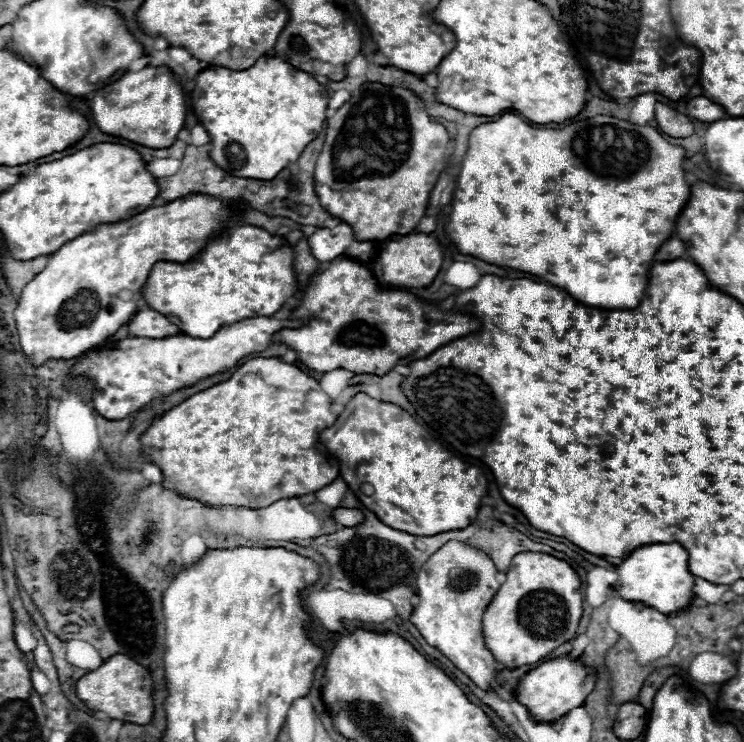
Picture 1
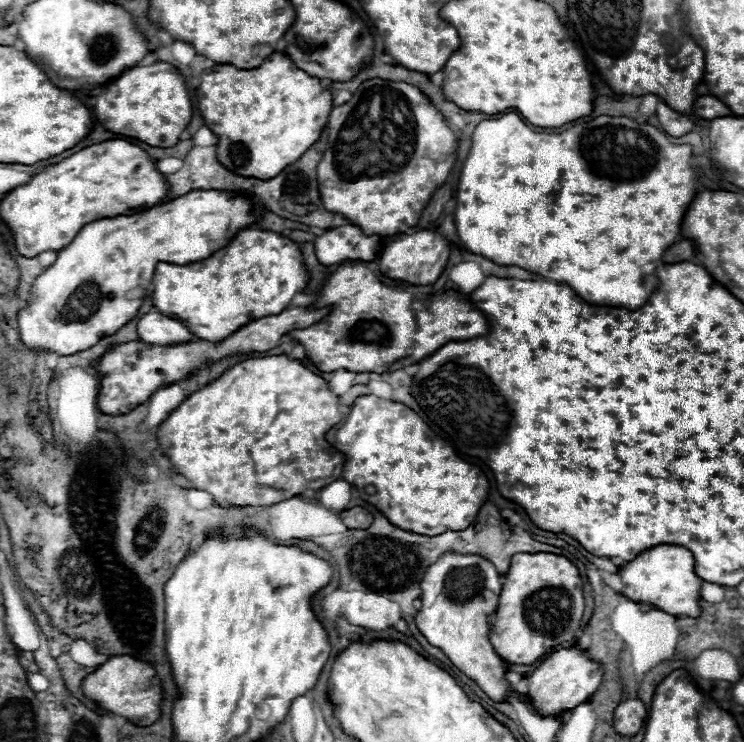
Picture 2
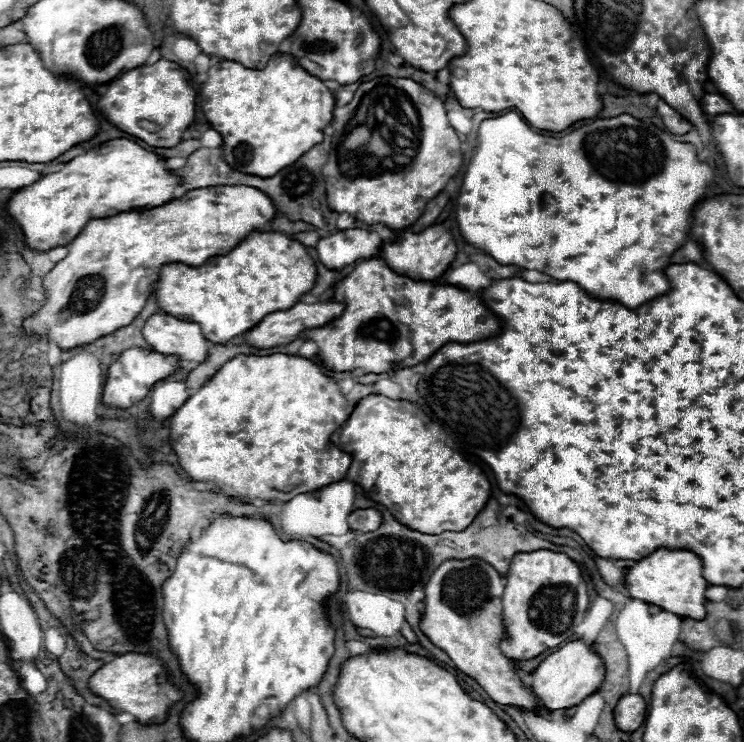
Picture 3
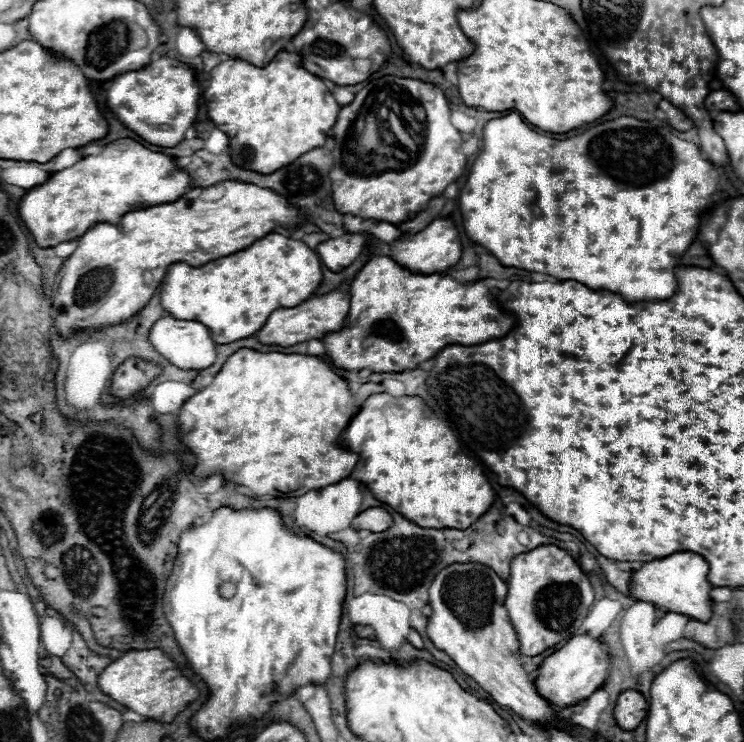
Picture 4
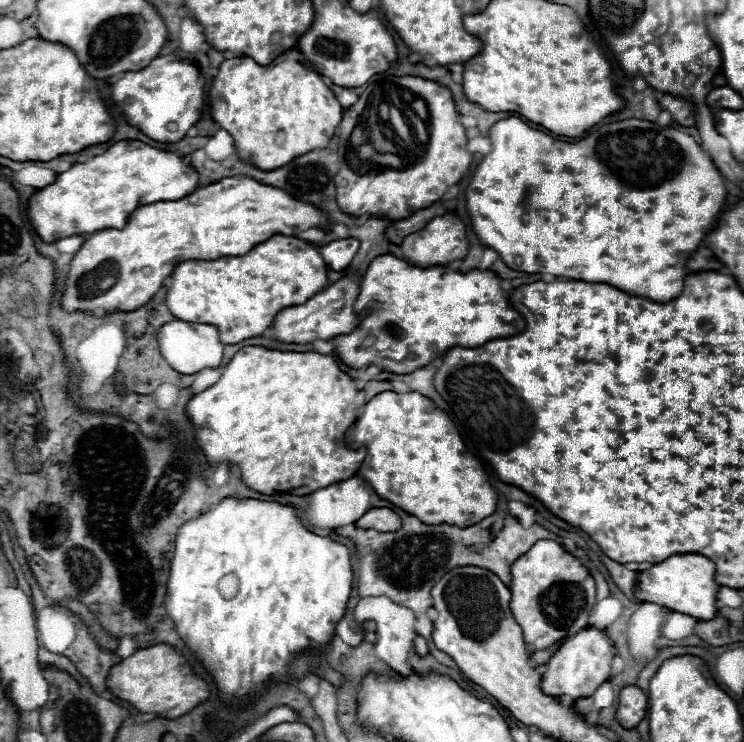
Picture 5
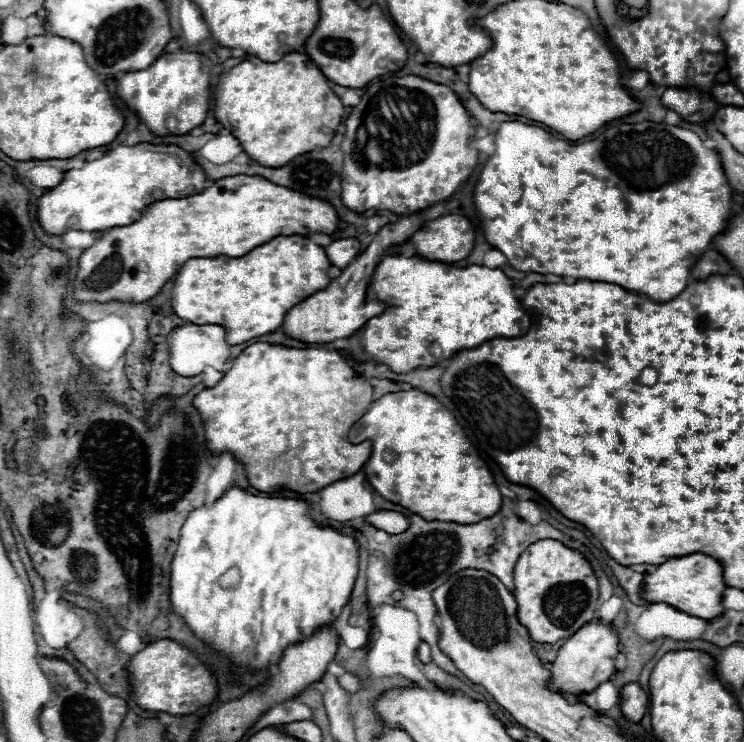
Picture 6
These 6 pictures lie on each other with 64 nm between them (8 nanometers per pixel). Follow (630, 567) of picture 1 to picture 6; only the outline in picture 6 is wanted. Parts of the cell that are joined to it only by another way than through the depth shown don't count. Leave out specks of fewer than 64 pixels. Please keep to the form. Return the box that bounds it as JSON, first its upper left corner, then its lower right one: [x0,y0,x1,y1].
[640,554,726,620]

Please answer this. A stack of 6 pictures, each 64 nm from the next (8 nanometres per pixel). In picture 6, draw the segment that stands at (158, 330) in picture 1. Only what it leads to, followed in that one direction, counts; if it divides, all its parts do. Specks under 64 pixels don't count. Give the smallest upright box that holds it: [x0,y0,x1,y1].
[168,324,230,376]

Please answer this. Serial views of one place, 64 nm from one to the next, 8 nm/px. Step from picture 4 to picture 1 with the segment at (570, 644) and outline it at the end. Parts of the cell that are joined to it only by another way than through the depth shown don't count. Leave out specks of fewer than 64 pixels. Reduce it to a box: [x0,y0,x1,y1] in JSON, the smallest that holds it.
[516,656,594,720]

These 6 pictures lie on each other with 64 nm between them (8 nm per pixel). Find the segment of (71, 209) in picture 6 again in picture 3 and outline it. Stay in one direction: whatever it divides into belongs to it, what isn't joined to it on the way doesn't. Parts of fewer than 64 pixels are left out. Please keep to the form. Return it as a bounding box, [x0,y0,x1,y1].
[6,138,178,252]

